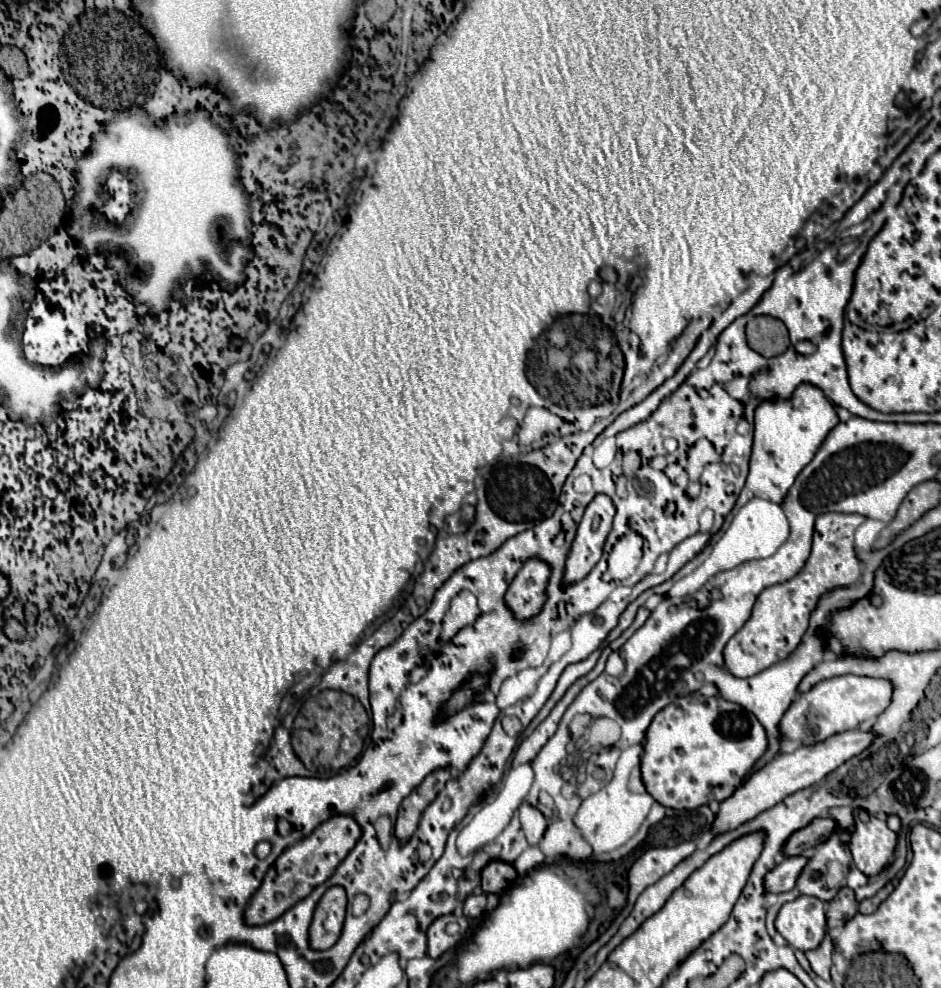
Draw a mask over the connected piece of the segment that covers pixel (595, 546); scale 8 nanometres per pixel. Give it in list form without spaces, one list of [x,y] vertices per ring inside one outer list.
[[[600,493],[590,501],[566,559],[566,583],[576,583],[584,579],[588,571],[598,563],[606,535],[612,529],[614,513],[616,507],[608,495]]]

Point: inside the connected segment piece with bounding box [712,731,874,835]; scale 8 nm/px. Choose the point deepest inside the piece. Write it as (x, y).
(789, 772)

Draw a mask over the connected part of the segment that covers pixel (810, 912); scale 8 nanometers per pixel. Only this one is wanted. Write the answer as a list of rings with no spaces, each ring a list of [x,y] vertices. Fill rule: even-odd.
[[[800,895],[794,901],[784,903],[776,917],[776,929],[794,949],[816,949],[826,935],[824,903],[808,895]]]

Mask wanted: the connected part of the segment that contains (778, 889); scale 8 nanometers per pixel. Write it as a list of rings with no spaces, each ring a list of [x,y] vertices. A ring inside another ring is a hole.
[[[786,857],[772,871],[764,875],[764,891],[766,893],[782,893],[790,891],[796,885],[796,877],[804,867],[804,857]]]

